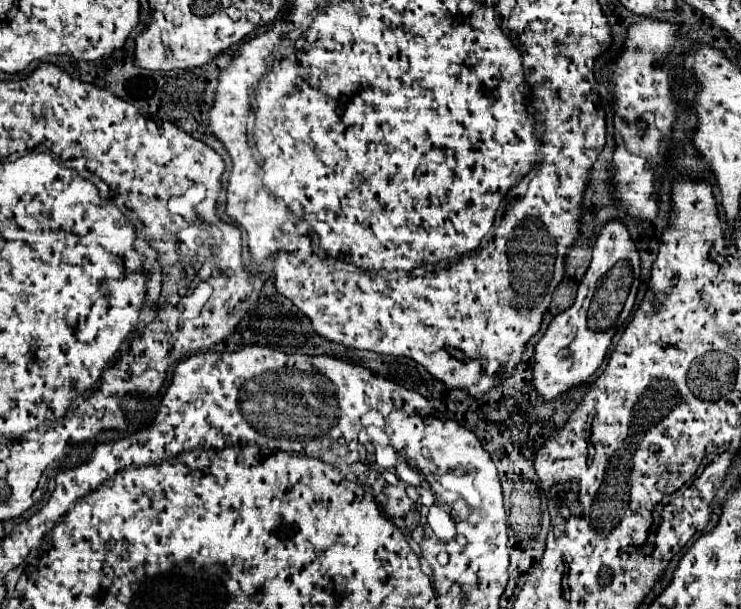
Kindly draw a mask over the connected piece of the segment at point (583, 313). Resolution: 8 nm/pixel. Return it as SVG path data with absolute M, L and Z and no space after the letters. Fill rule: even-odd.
M610 221L608 225L604 225L602 233L596 239L594 245L594 255L592 255L592 263L578 287L578 295L572 307L568 307L566 311L558 313L544 337L538 341L536 351L534 351L534 363L532 363L532 383L540 395L542 401L554 401L558 397L562 397L564 393L568 393L570 389L576 389L580 385L586 385L588 379L594 375L594 371L602 365L604 355L612 343L612 337L620 331L620 327L624 327L626 317L630 315L632 307L634 307L634 299L636 299L636 289L640 283L640 257L638 251L634 247L634 243L630 241L630 235L626 231L626 227L620 221Z

